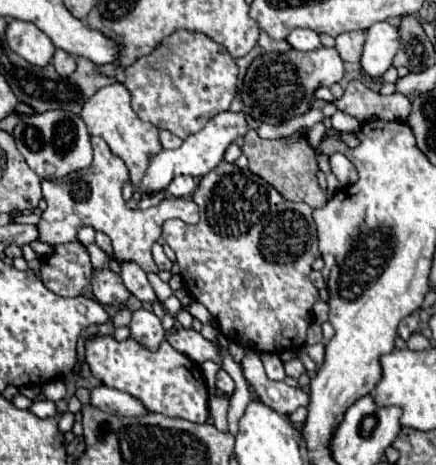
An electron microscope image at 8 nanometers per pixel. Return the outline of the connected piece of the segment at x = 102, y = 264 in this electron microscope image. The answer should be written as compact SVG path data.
M89 245L87 247L87 251L89 251L89 255L91 255L91 263L93 263L93 267L97 269L97 271L101 271L101 269L105 269L107 265L109 265L109 261L113 259L113 255L107 255L99 245Z

